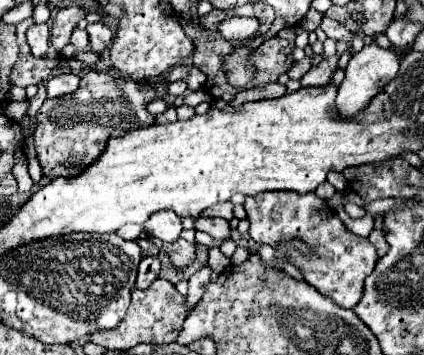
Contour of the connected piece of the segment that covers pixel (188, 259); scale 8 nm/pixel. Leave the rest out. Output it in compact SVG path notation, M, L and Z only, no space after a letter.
M150 237L150 241L158 249L164 249L168 253L174 269L180 271L180 269L184 269L184 267L188 267L188 265L194 263L194 243L188 243L184 239L178 239L174 243L164 243L164 241L156 239L156 237Z

